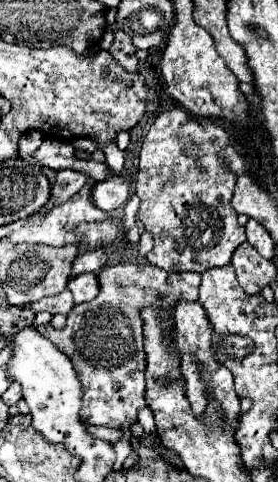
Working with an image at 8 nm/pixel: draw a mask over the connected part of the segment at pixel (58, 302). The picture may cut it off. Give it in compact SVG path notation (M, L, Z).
M63 291L63 293L59 293L59 295L55 295L55 297L47 297L47 299L41 299L41 301L35 301L35 303L31 303L29 305L29 309L31 311L35 311L35 313L39 313L39 311L49 311L49 313L61 313L61 315L67 315L69 311L71 311L71 307L73 307L73 295L71 295L71 291Z

